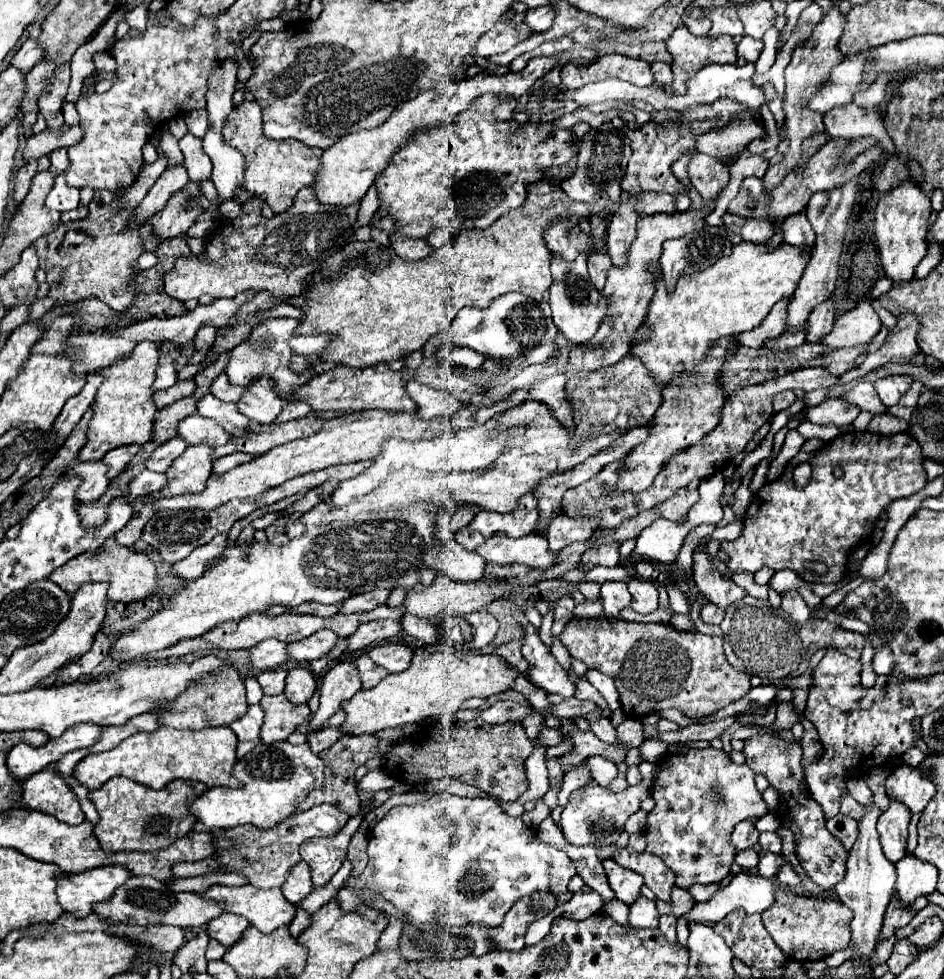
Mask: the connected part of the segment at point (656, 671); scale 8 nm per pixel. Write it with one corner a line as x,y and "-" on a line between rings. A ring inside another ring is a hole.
573,618
563,634
561,642
567,646
573,658
579,658
587,668
595,668
615,680
619,690
621,710
627,718
643,718
665,708
679,708
689,718
699,718
725,708
731,702
743,698
749,690
749,676
733,668
723,654
723,638
703,636
699,632
677,632
669,624
639,624
619,618

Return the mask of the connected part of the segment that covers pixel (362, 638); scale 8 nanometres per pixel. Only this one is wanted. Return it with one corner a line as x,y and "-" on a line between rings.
377,620
377,622
367,622
367,624
361,624
359,630
349,636
349,650
355,652
355,650
363,650
363,648
369,648
369,646
375,646
375,644
381,644
393,636
399,636
401,634
401,624
397,620

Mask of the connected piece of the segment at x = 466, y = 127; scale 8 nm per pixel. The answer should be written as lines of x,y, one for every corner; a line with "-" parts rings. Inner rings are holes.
491,106
491,110
485,108
485,112
481,114
475,114
473,118
469,116
471,110
459,114
457,118
453,118
447,126
441,126
441,128
433,128
433,130
425,130
425,132
419,132
415,134
399,152
397,156
393,154
393,160
389,162
389,166
381,172
381,176
375,178
375,184
377,184
377,194
379,194
379,200
381,204
387,204
389,206
389,214
395,218
395,226
397,226
397,232
405,234
405,236
411,236
411,238
427,238
431,234
433,228
447,228
451,236
455,236
457,232
461,230
471,230
471,228
487,228
491,226
501,214
509,212
509,210
515,210
515,208
521,208
521,204
525,202
527,198
527,186
541,180
545,170
551,168
551,166
561,166
561,164
569,164
573,158
575,158
575,136
571,130
563,130
563,128
555,128
551,122
525,122
521,124
521,128
517,132
511,132
509,130
509,122
501,122
501,120
495,120
493,118
493,110
495,106

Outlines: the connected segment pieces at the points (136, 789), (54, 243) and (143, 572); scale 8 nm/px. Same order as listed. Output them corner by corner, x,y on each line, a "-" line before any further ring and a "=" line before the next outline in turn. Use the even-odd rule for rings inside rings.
125,776
113,778
97,790
89,792
93,800
99,822
95,826
95,838
99,840
105,852
121,852
121,850
141,850
151,852
159,848
167,848
177,838
189,834
195,826
195,816
191,814
191,804
205,792
207,786
201,782
189,780
173,780
161,790
149,790
139,782
127,780
=
131,186
117,188
117,192
95,190
87,218
61,222
53,232
35,242
33,248
37,252
39,266
47,272
51,298
65,302
99,298
117,312
125,312
125,308
133,304
137,298
137,284
133,284
133,276
139,272
135,268
135,260
143,254
143,234
149,224
135,218
135,208
125,206
123,194
129,188
=
109,538
107,544
95,552
83,552
81,556
75,556
61,568
57,568
51,576
51,582
59,584
65,592
75,592
85,582
109,582
107,598
113,602
137,602
145,600
153,594
159,594
159,576
157,566
149,558
149,554
131,548
121,546
115,538

